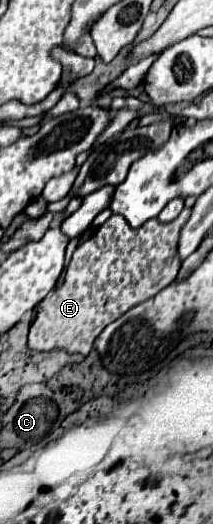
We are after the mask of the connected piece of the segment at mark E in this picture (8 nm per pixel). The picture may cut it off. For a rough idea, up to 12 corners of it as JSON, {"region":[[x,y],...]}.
{"region":[[112,215],[36,305],[28,347],[88,355],[182,265],[172,223]]}

